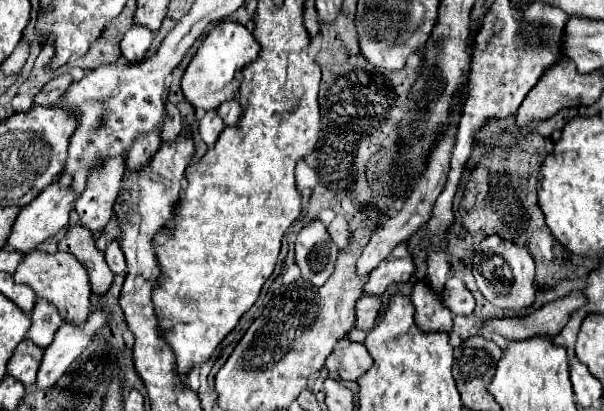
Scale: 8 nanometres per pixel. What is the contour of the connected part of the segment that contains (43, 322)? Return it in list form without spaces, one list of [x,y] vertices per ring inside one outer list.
[[[39,299],[33,313],[31,313],[31,329],[29,329],[29,339],[39,345],[41,349],[47,349],[53,343],[55,331],[63,325],[63,319],[59,317],[55,305],[51,305],[49,301]]]

